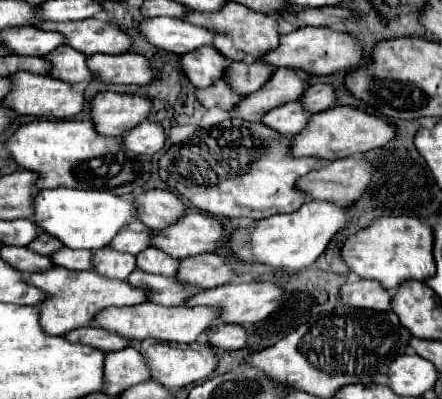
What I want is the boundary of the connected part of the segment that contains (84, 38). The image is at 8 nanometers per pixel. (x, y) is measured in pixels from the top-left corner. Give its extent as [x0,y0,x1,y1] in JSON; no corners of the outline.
[41,18,131,54]

